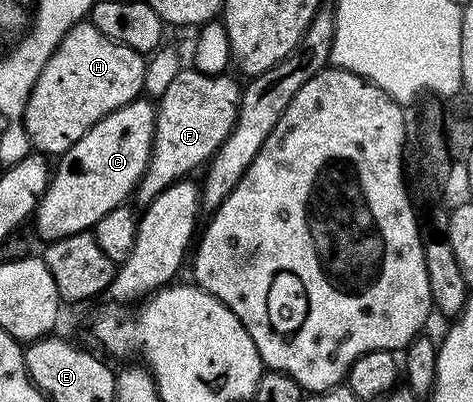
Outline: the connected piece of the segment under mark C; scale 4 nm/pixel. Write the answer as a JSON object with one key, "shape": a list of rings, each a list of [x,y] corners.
{"shape":[[[139,98],[112,110],[112,114],[105,116],[96,126],[80,138],[68,151],[61,153],[62,160],[53,169],[50,185],[46,188],[42,201],[38,204],[38,211],[32,217],[32,224],[38,227],[38,232],[43,236],[43,241],[59,240],[77,232],[89,232],[95,224],[108,214],[108,210],[118,208],[127,203],[131,198],[130,191],[139,187],[142,175],[150,161],[150,147],[154,144],[154,117],[156,108],[146,98]]]}

